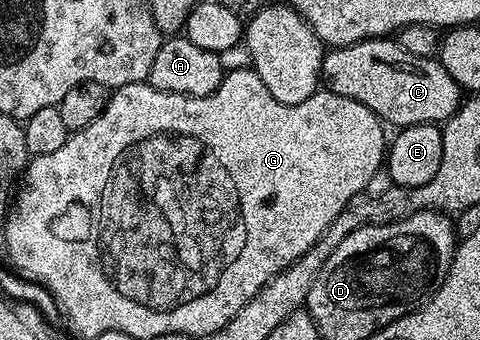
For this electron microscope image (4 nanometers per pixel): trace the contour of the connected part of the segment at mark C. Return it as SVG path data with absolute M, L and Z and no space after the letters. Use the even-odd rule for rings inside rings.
M392 38L363 40L325 51L320 79L327 91L354 98L380 117L385 125L440 124L450 119L462 103L462 89L441 66L439 59L406 54Z

